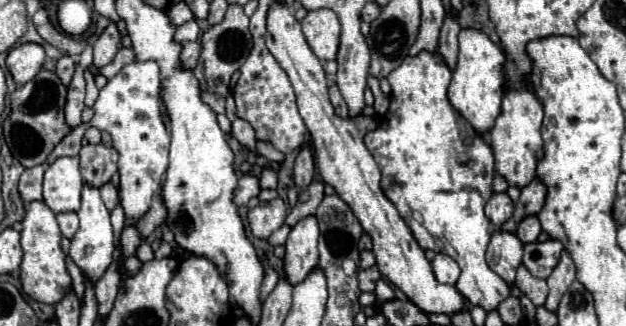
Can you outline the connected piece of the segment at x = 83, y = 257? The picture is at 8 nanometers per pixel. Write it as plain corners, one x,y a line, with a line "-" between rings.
83,186
83,198
81,198
81,210
77,212
81,226
77,230
77,234
71,238
71,246
69,246
69,256
71,260
81,268
81,272
85,274
85,278
95,286
95,282
105,274
105,270
111,266
113,262
113,252
115,252
115,234
113,234
113,226
109,220
109,212
99,196
99,190
91,188
91,186

